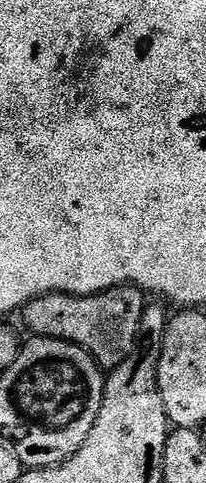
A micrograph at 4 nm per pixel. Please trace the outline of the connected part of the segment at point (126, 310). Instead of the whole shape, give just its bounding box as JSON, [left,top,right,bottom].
[21,285,145,371]

